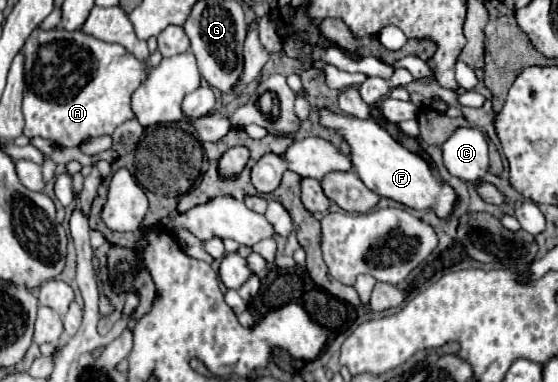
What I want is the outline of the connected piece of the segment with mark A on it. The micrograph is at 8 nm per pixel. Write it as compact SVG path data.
M35 29L25 43L25 95L23 95L23 117L25 117L25 135L43 137L53 141L59 147L79 147L91 137L111 135L127 119L133 119L129 107L131 93L145 81L147 63L139 61L127 49L99 41L83 31L65 31L65 29Z

